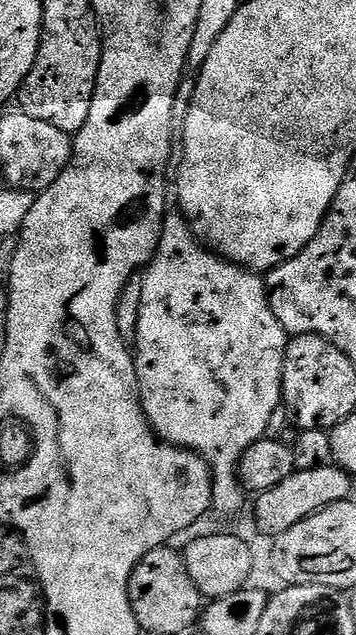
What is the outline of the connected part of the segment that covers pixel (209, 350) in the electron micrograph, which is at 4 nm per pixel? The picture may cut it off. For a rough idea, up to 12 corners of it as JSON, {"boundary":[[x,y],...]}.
{"boundary":[[167,215],[132,355],[214,504],[283,403],[265,279]]}

